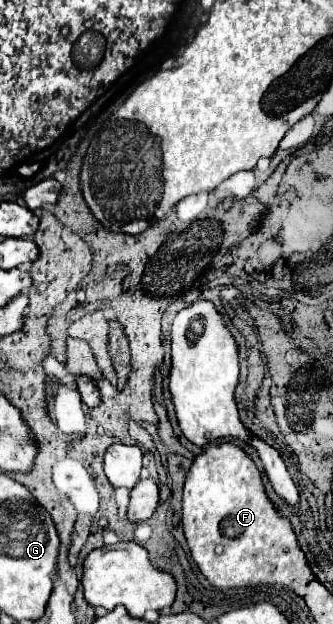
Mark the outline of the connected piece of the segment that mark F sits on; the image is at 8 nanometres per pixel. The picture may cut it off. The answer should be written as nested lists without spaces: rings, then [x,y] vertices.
[[[234,443],[212,445],[194,459],[184,485],[182,527],[192,559],[218,589],[282,585],[298,593],[314,579],[290,519],[266,495],[252,457]]]

